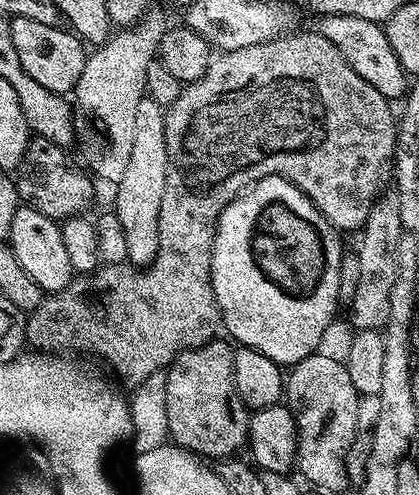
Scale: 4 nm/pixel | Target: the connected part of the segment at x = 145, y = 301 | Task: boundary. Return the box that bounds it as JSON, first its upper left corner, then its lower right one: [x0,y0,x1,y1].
[25,29,399,388]

